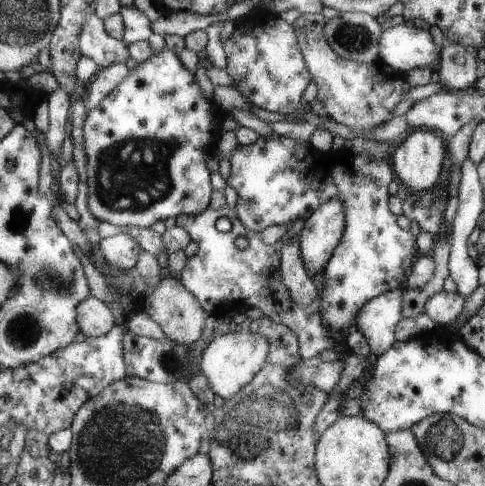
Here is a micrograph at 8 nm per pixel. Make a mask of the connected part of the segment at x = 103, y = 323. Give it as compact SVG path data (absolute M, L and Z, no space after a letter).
M90 296L77 307L77 324L85 337L102 336L116 325L106 304Z

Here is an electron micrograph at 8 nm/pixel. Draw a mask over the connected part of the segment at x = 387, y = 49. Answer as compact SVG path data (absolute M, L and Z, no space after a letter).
M411 21L404 22L385 31L381 30L381 34L377 38L379 64L388 66L395 73L402 71L407 74L412 69L421 68L421 66L427 66L427 68L433 70L432 66L437 62L439 56L440 51L433 44L429 30L419 24L416 28L411 28Z

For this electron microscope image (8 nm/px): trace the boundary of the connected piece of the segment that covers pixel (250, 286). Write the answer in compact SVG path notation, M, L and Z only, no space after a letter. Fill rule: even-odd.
M224 206L219 210L212 210L208 207L202 214L196 216L179 215L175 225L182 227L190 235L190 241L197 243L197 252L191 258L187 258L179 278L180 283L195 296L207 315L219 318L229 310L240 313L247 309L259 309L273 323L283 324L295 334L300 359L316 357L323 350L334 352L345 350L344 340L335 339L321 318L319 297L325 286L322 274L309 277L318 294L308 306L293 302L282 284L280 256L271 245L266 246L261 242L259 233L246 230L242 226L234 208ZM219 217L229 219L231 223L229 232L219 232L215 229L215 222ZM236 237L245 237L248 241L247 248L239 250L234 247Z

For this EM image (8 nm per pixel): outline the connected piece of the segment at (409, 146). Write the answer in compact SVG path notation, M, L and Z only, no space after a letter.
M414 129L395 148L391 158L395 176L408 192L419 194L439 181L445 146L431 130Z

